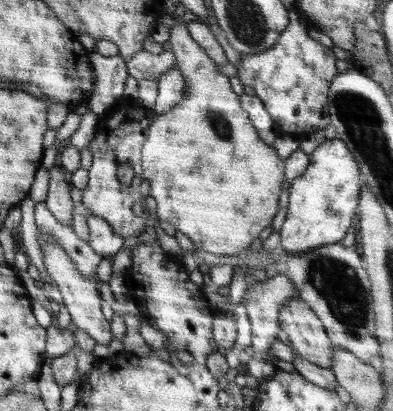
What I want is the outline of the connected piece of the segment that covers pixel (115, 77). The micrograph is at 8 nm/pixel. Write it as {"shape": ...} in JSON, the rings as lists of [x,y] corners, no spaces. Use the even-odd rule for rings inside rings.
{"shape":[[[93,51],[91,61],[95,84],[88,104],[90,110],[101,119],[111,107],[123,99],[125,80],[129,74],[126,61],[119,54],[105,57]]]}

